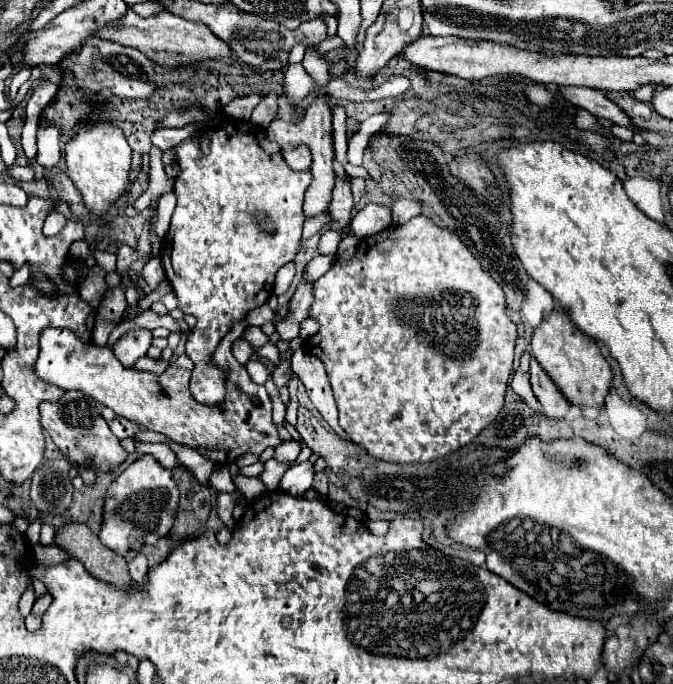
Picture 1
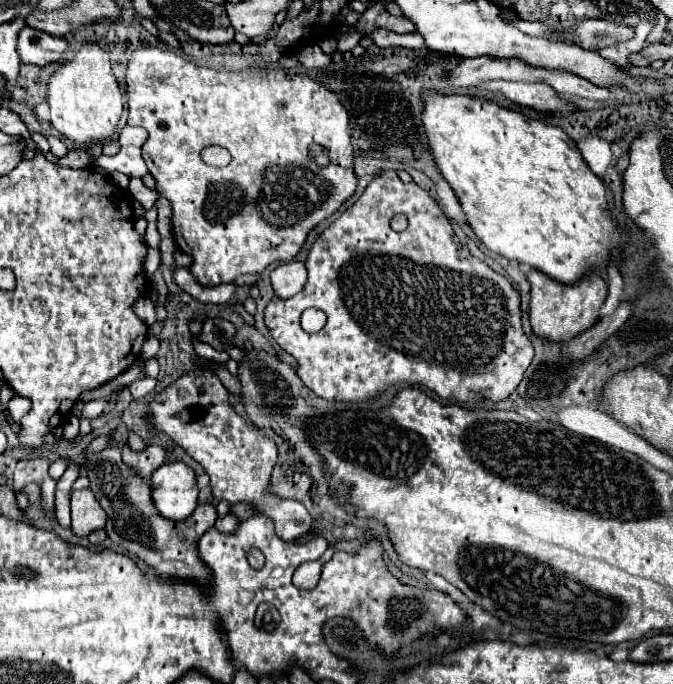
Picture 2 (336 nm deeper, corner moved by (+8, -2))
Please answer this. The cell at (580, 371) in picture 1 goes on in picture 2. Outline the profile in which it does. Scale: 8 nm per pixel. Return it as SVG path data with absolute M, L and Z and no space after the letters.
M532 269L528 273L528 281L532 285L528 319L530 319L532 331L540 339L548 339L552 343L568 343L576 335L590 329L600 319L600 307L608 293L608 287L600 275L584 277L578 285L562 285L562 283L556 283L554 279L548 279L544 273Z

